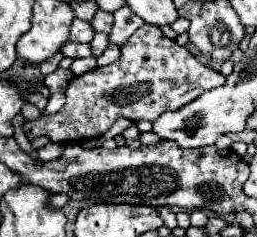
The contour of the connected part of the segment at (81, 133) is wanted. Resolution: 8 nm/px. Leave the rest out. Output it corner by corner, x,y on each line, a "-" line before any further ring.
143,23
129,39
127,43
121,45
121,57
117,61
113,61
111,65
105,65
105,67
97,67
85,75
79,75
79,77
73,77
67,85
67,91
65,91
65,105
61,107
61,111
57,111
55,115
41,115
39,119
35,121
25,121
23,125
23,131
27,135
27,139
35,139
35,137
49,137
51,143
73,143
73,141
85,141
85,139
95,139
95,137
101,137
103,133
107,133
111,129
111,125
119,119
119,117
125,117
129,121
155,121
159,119
159,115
163,115
165,111
171,111
171,87
177,87
177,93
183,95
185,103
195,99
197,97
197,91
203,93
203,91
209,91
209,89
215,89
219,85
225,83
225,77
221,73
217,73
215,69
199,63
195,59
195,55
177,45
175,41
167,39
159,27
155,25
147,25

